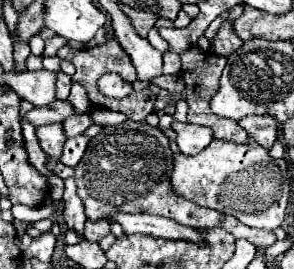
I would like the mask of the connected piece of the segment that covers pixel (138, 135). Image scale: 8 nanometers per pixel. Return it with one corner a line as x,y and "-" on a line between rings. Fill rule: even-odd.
125,120
121,126
105,126
95,138
91,138
81,162
75,166
77,194
85,204
87,220
111,220
117,212
145,212
167,216
183,226
197,230
225,228
235,240
245,238
255,248
269,248
275,244
271,230
259,230
241,224
235,216
199,206
179,194
175,194
169,174
173,172
173,152
167,136
147,122

